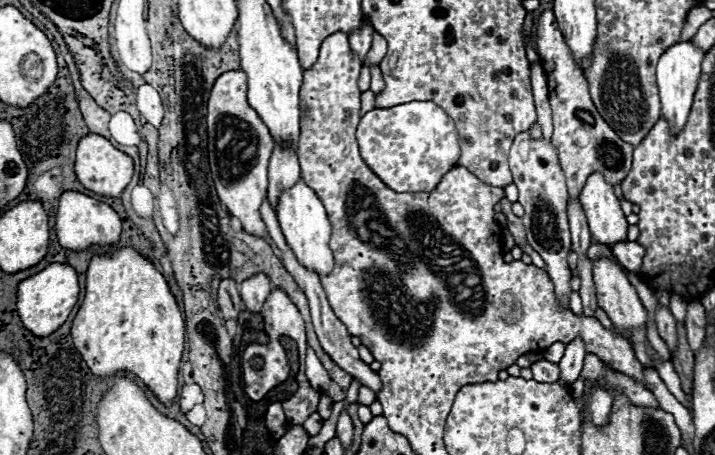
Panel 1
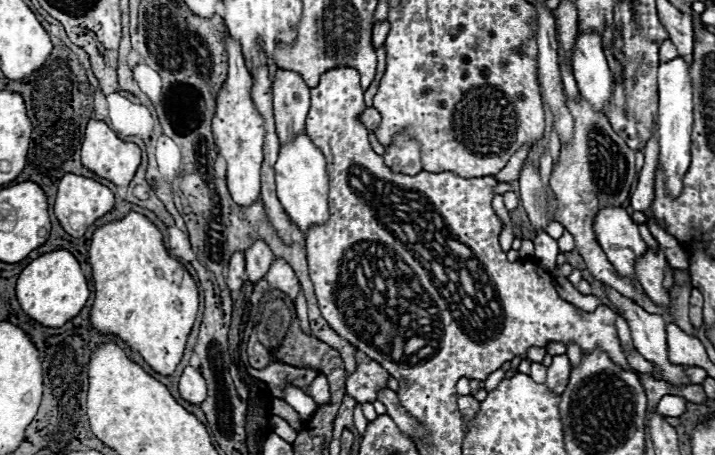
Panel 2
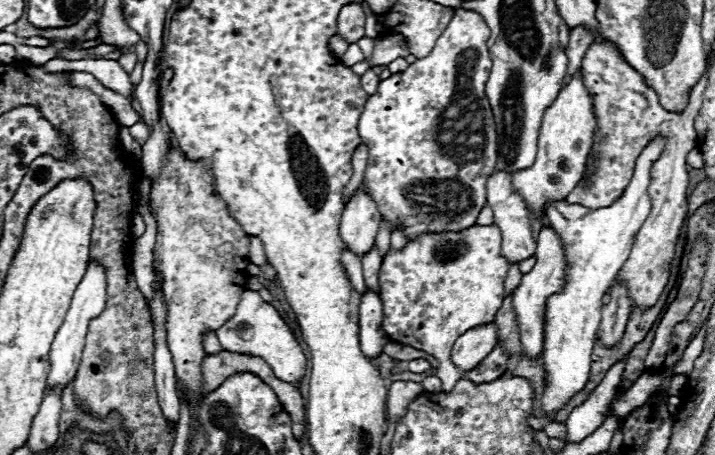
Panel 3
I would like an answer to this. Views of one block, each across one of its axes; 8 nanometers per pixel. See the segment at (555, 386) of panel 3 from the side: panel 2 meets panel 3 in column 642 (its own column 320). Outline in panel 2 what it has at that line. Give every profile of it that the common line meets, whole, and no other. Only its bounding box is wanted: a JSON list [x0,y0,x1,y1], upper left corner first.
[276,132,328,232]

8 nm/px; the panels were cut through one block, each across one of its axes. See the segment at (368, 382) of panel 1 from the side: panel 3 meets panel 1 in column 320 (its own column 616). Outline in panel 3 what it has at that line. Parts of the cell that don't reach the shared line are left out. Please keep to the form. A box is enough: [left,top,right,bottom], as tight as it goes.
[598,284,632,348]

